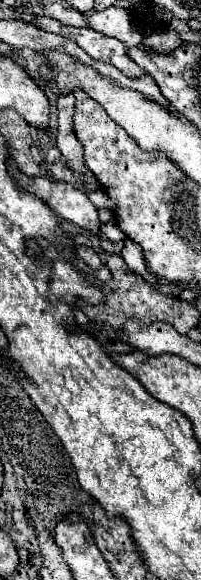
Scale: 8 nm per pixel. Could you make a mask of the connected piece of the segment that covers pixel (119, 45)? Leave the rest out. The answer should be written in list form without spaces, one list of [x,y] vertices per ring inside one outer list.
[[[37,16],[33,20],[35,26],[39,26],[41,30],[47,30],[47,32],[53,32],[53,34],[59,34],[59,36],[65,36],[73,42],[77,42],[91,58],[95,60],[101,60],[101,62],[109,62],[119,68],[123,74],[131,76],[131,78],[139,78],[143,76],[145,72],[127,56],[127,48],[123,42],[115,40],[115,38],[107,38],[91,28],[73,28],[69,24],[61,24],[57,22],[55,18],[41,18]]]

